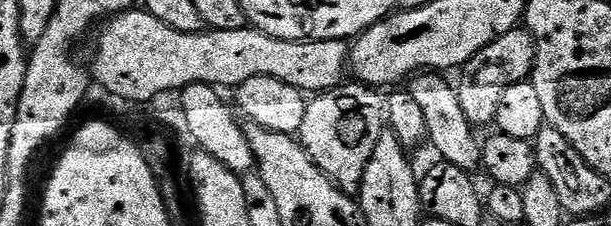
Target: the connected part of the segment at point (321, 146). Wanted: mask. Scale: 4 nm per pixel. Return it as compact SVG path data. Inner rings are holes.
M344 82L308 99L305 122L301 122L297 139L311 161L336 187L348 194L355 194L361 186L365 166L369 166L369 158L373 156L373 146L377 146L377 138L381 138L384 130L384 97L374 87Z

